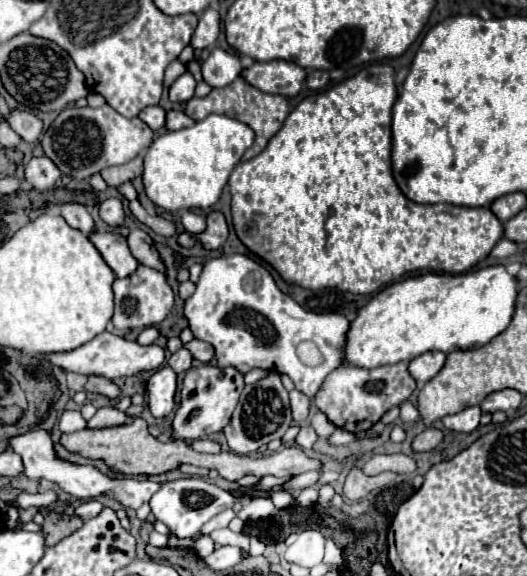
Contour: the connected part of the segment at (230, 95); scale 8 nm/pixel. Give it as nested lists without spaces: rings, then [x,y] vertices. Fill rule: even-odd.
[[[238,77],[234,83],[222,87],[222,89],[212,89],[206,97],[198,99],[198,97],[192,97],[188,103],[186,103],[186,115],[192,117],[194,121],[202,121],[204,117],[208,117],[210,113],[222,113],[222,115],[228,115],[228,117],[234,117],[242,123],[246,123],[248,127],[252,127],[252,131],[256,133],[256,141],[254,145],[244,153],[242,161],[248,161],[252,157],[256,157],[268,143],[268,139],[282,127],[286,115],[288,115],[288,101],[286,97],[282,95],[270,95],[270,93],[264,93],[264,91],[258,91],[256,87],[248,85],[242,77]]]

